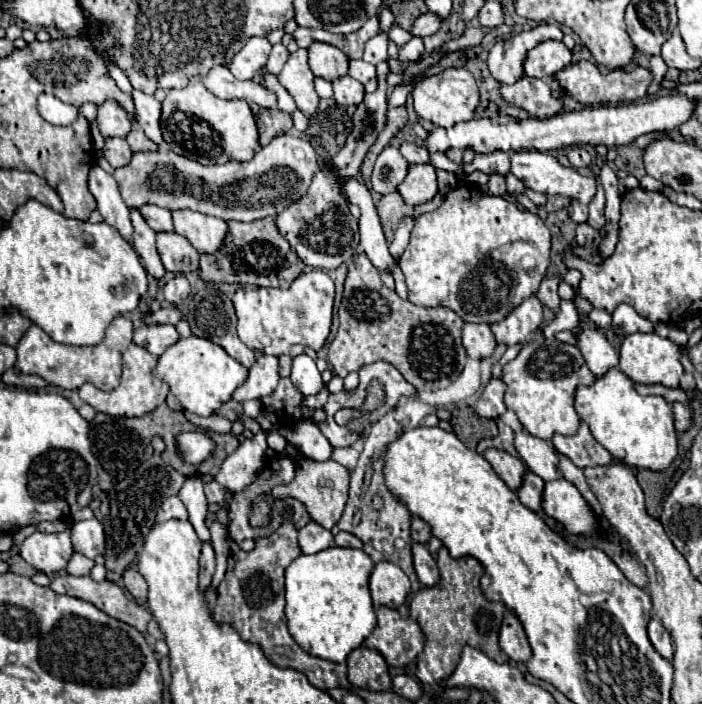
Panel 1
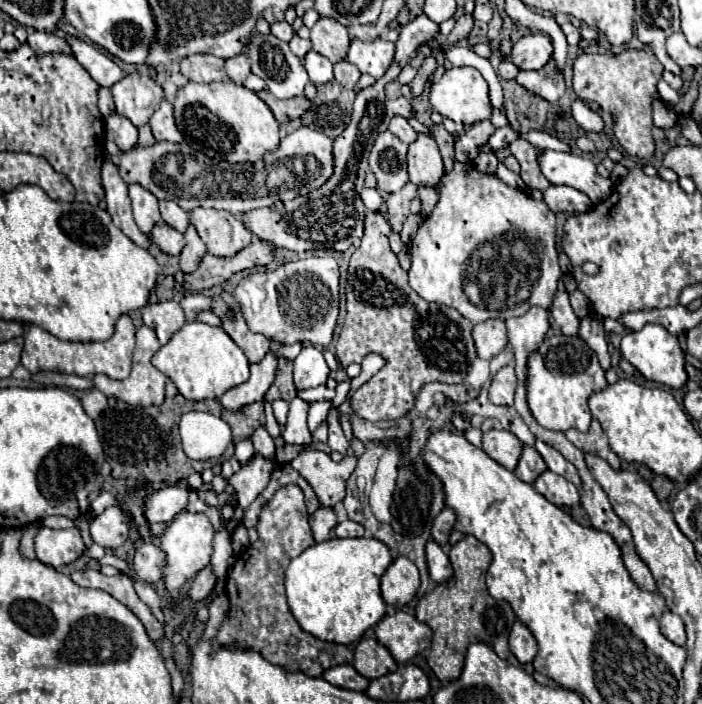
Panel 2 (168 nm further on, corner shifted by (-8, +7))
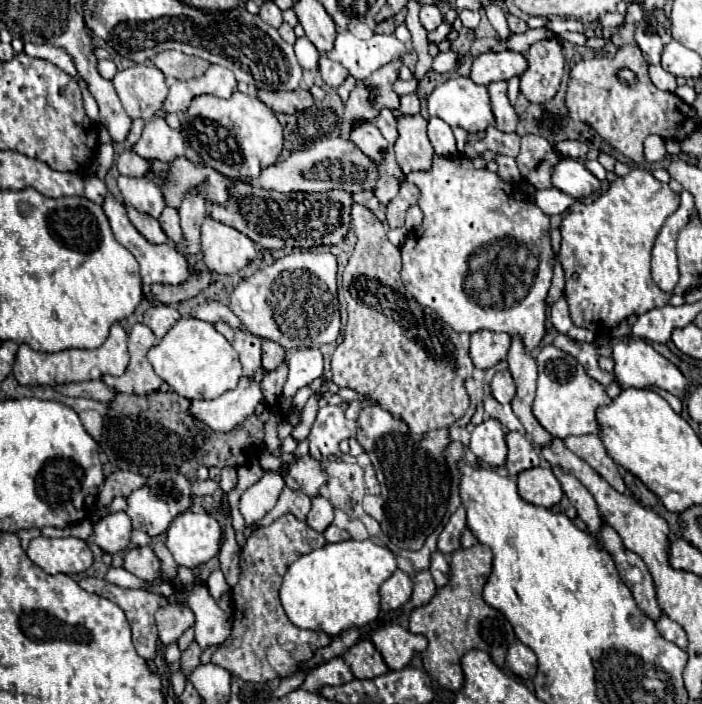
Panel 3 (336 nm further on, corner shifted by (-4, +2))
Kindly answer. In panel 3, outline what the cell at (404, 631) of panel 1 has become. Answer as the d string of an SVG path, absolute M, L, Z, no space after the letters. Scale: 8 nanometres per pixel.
M386 624L380 630L374 630L370 634L372 644L382 654L384 662L390 670L402 670L410 664L410 660L424 652L428 646L428 640L420 634L412 634L404 630L400 624Z

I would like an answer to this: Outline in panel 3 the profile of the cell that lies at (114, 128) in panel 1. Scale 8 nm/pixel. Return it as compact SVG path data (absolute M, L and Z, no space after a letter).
M134 64L120 70L112 82L130 118L150 120L156 110L160 110L160 102L168 96L164 74L154 66Z

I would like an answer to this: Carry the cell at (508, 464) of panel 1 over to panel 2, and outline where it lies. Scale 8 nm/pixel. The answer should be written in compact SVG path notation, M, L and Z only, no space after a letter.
M492 429L488 433L484 433L482 437L482 449L500 465L504 465L506 469L514 471L518 461L520 461L520 453L522 453L522 443L510 433L510 431L498 431Z

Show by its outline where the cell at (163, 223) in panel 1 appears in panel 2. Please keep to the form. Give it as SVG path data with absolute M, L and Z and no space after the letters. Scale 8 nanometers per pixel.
M160 201L160 213L162 213L162 219L180 233L184 233L190 225L188 213L182 207L178 207L174 201Z

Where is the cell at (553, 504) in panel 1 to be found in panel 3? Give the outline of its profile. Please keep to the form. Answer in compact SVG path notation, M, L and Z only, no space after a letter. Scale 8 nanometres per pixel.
M536 466L530 470L522 470L516 476L516 486L520 498L534 506L552 508L562 498L562 488L552 470L546 466Z

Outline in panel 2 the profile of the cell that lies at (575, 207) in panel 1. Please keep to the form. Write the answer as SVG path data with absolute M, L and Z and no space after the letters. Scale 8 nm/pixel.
M550 185L544 191L544 201L554 213L564 211L576 215L576 213L586 213L586 209L588 211L592 209L592 201L584 193L576 189L568 189L566 185Z

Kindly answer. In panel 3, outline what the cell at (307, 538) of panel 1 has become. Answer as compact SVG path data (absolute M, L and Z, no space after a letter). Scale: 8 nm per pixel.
M314 496L312 498L312 510L308 514L308 526L314 528L316 532L324 532L334 518L334 508L324 496Z

